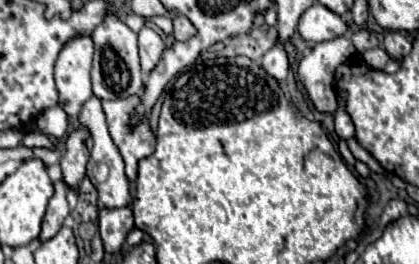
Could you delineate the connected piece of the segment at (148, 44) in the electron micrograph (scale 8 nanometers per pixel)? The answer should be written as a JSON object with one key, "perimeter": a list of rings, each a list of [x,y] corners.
{"perimeter":[[[145,26],[139,32],[139,56],[141,56],[141,70],[145,74],[149,74],[159,64],[163,50],[165,50],[163,40],[157,36],[157,32]]]}

